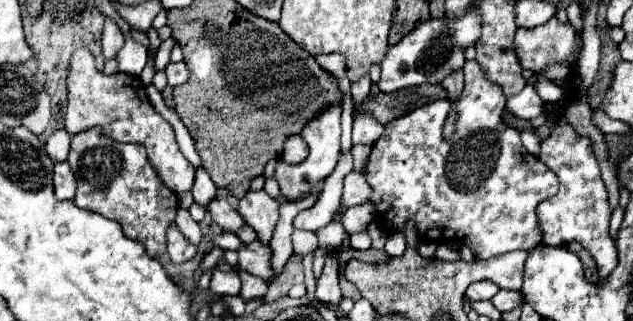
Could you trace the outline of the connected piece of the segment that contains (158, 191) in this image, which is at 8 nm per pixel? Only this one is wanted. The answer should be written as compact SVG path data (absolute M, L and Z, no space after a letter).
M97 129L83 131L71 139L67 163L79 183L75 195L77 207L117 221L129 239L145 245L149 257L161 257L165 253L165 229L175 221L179 203L177 195L165 187L155 167L149 163L145 147L117 143L103 137Z

